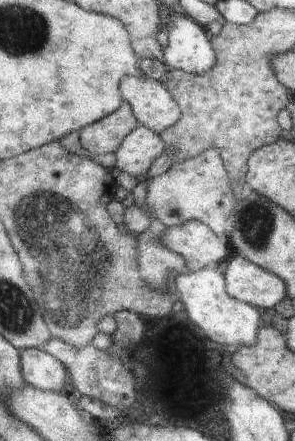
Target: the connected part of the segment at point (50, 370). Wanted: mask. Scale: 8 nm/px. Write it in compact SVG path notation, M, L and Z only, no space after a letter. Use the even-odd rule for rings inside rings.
M38 347L24 349L21 354L22 373L27 383L36 385L44 391L62 392L68 381L68 375L61 360L54 359L53 355Z

